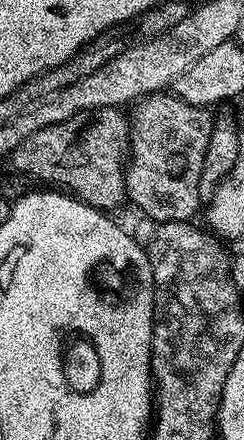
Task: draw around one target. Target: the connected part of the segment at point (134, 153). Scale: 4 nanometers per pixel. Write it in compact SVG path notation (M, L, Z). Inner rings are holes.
M172 91L150 93L135 102L130 113L132 139L124 188L127 200L133 201L152 223L192 221L195 213L201 212L200 176L214 124L213 114L208 113L207 108L186 103Z

